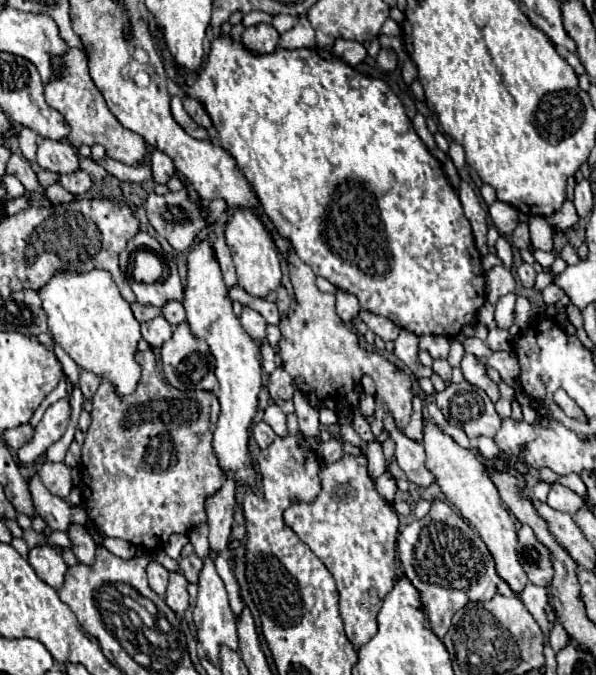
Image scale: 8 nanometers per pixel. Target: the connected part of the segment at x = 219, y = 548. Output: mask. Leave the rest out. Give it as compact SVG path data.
M226 479L222 489L206 501L208 527L210 527L210 549L216 553L226 551L230 529L234 523L236 505L236 485L232 479Z

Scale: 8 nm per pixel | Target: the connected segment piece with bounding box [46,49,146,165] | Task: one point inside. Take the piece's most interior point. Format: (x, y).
(75, 95)

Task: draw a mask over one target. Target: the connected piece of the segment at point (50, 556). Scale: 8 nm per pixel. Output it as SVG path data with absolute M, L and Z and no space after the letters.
M52 547L30 549L28 563L36 569L36 573L40 573L40 579L48 581L48 585L52 585L56 591L60 589L60 585L64 585L68 565Z

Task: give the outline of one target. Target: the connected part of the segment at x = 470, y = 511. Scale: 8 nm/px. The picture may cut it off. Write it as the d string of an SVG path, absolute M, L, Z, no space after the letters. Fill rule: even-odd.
M424 421L424 449L426 449L426 467L436 475L436 483L440 485L446 499L458 507L460 515L478 531L486 547L490 549L496 561L496 573L510 585L514 593L522 593L528 577L516 555L516 527L508 513L508 507L502 503L496 485L486 475L484 467L478 463L472 449L462 449L454 443L452 437L444 435L434 423Z

